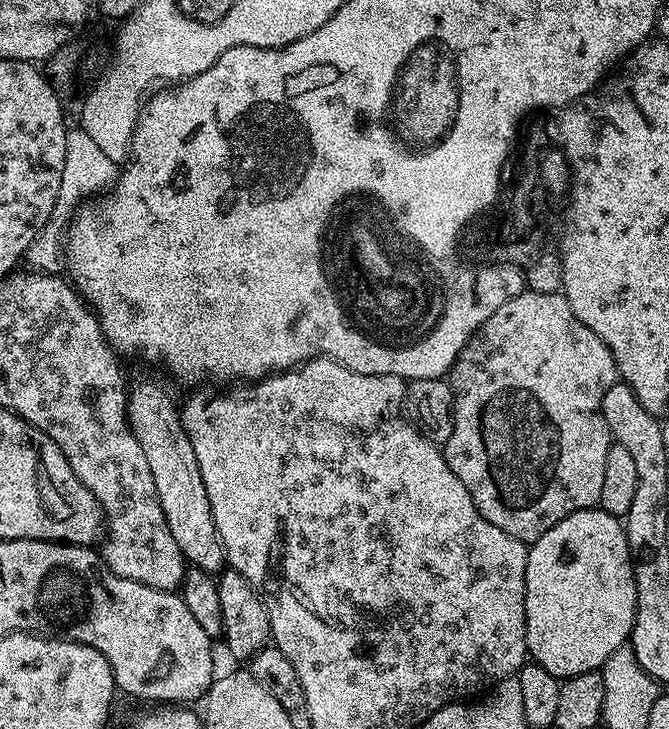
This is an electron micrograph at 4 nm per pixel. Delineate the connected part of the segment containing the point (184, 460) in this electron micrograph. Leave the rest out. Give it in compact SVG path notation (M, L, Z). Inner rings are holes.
M140 380L131 385L128 394L128 425L132 428L134 438L138 438L138 446L146 453L146 463L150 465L150 474L154 478L154 490L158 490L158 502L162 502L162 510L166 514L166 526L170 526L170 535L182 550L185 561L191 567L201 568L213 574L225 567L226 557L220 541L218 530L214 526L214 514L210 514L210 498L206 494L206 486L202 483L202 470L198 470L198 457L194 455L194 446L190 446L190 438L180 420L181 409L178 400L160 380Z

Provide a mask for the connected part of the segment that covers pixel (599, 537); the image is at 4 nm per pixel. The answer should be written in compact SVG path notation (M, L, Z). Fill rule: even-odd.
M599 506L587 508L562 518L562 522L558 522L558 526L550 526L550 530L546 530L546 534L542 534L542 538L538 538L530 545L526 558L526 646L531 663L542 666L542 670L554 674L557 678L567 678L603 669L610 654L614 654L614 650L623 648L629 643L635 613L636 583L632 569L632 555L628 545L628 535L624 532L621 517L612 516Z

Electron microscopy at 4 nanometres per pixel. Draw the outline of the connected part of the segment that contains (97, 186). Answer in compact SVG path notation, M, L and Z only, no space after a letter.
M79 126L69 127L66 134L66 163L62 166L62 183L58 186L56 205L46 226L38 230L34 242L30 242L30 246L24 251L23 263L31 271L49 274L61 271L62 257L66 252L66 233L73 216L85 202L107 193L115 185L117 175L117 164L110 162L110 158L106 158L104 151L91 140L90 134L86 134Z

